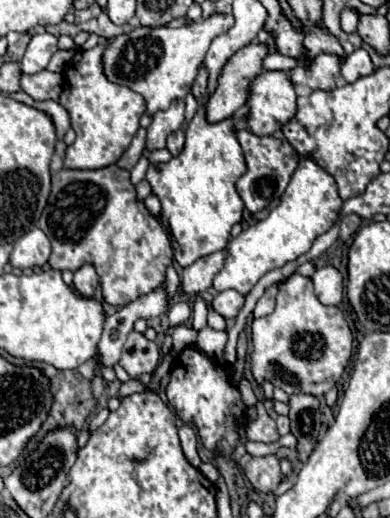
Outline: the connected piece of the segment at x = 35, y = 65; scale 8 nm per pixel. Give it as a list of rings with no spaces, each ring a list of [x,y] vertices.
[[[34,33],[32,41],[22,59],[24,73],[40,73],[50,63],[52,55],[58,51],[58,39],[50,33]]]

